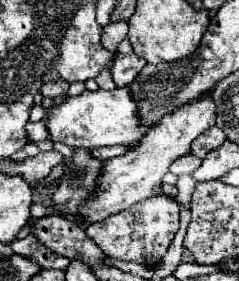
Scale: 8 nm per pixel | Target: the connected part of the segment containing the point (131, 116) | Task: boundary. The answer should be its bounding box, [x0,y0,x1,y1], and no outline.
[46,88,146,148]

